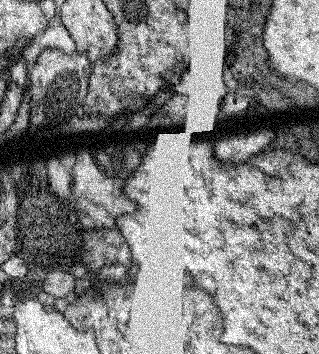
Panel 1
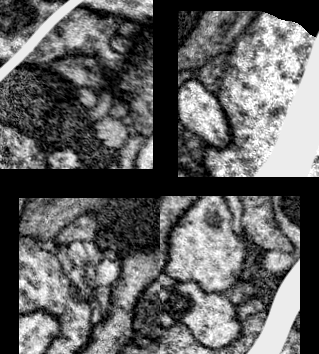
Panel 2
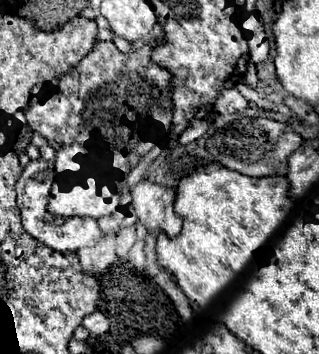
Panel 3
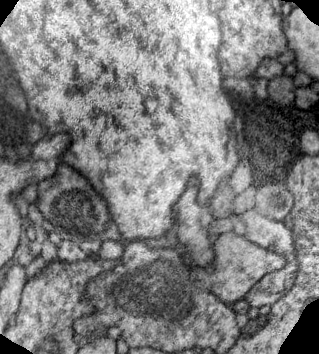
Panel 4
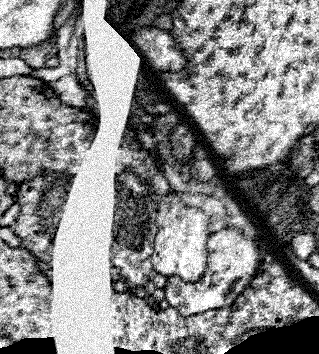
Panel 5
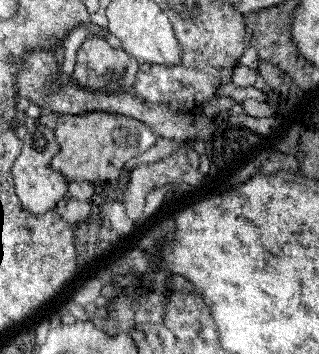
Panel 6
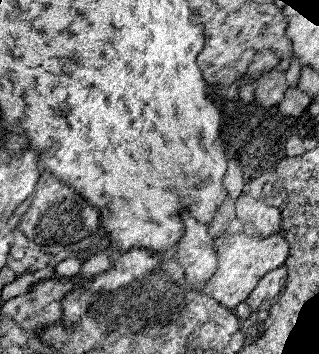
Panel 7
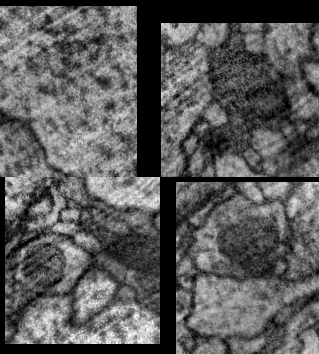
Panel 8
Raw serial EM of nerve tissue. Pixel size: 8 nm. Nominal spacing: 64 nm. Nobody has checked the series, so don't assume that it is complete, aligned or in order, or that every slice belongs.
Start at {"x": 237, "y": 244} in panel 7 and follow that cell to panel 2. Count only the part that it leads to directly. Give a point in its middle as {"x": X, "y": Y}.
{"x": 207, "y": 253}

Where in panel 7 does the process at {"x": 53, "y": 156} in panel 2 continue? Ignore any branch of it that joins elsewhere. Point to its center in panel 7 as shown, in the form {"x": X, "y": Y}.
{"x": 294, "y": 147}

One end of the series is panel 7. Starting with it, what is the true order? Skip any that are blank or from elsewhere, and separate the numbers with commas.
7, 4, 3, 5, 8, 1, 6, 2

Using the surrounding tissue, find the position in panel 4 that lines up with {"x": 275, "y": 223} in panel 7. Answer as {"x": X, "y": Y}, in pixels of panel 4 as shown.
{"x": 281, "y": 235}

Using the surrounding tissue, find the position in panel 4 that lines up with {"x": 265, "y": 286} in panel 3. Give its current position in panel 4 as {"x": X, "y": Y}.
{"x": 154, "y": 18}

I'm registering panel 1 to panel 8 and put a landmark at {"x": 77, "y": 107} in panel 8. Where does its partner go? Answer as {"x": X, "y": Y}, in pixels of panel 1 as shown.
{"x": 260, "y": 275}

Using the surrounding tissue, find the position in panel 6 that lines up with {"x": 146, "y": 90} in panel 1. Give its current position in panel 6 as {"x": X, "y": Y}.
{"x": 206, "y": 93}

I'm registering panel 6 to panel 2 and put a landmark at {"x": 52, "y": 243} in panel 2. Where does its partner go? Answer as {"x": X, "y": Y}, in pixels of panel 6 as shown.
{"x": 248, "y": 49}

